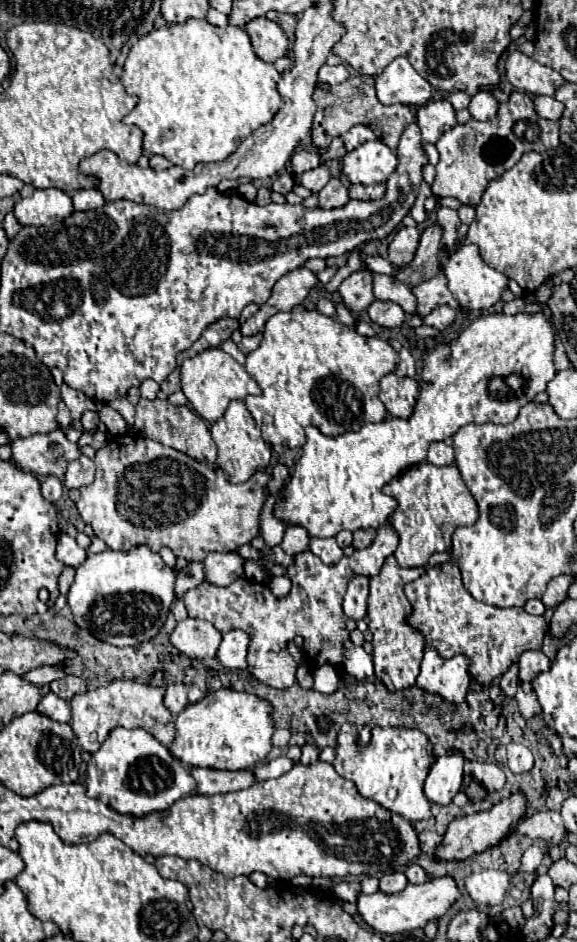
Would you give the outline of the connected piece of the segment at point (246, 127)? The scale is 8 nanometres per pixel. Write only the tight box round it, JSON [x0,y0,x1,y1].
[121,18,281,168]

